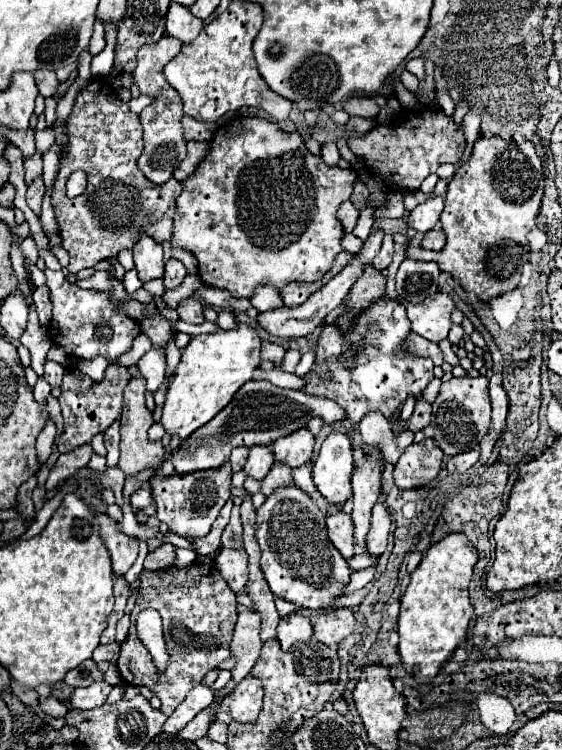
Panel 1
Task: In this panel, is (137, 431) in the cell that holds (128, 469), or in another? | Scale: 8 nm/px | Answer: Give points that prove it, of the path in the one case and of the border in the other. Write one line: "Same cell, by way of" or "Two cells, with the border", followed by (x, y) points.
Same cell, by way of (128, 449)

